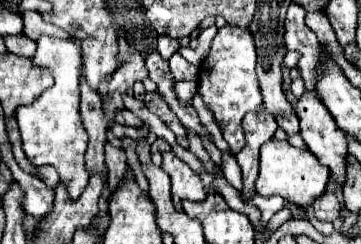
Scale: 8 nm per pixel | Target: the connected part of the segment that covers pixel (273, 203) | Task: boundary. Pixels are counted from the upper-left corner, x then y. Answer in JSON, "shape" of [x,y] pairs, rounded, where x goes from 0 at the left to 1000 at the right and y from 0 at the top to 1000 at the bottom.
{"shape":[[[698,799],[698,816],[693,816],[723,869],[723,914],[726,930],[734,930],[742,906],[748,906],[748,889],[765,873],[765,865],[776,865],[787,840],[792,840],[792,824],[781,824],[781,807],[726,807],[726,799]]]}

